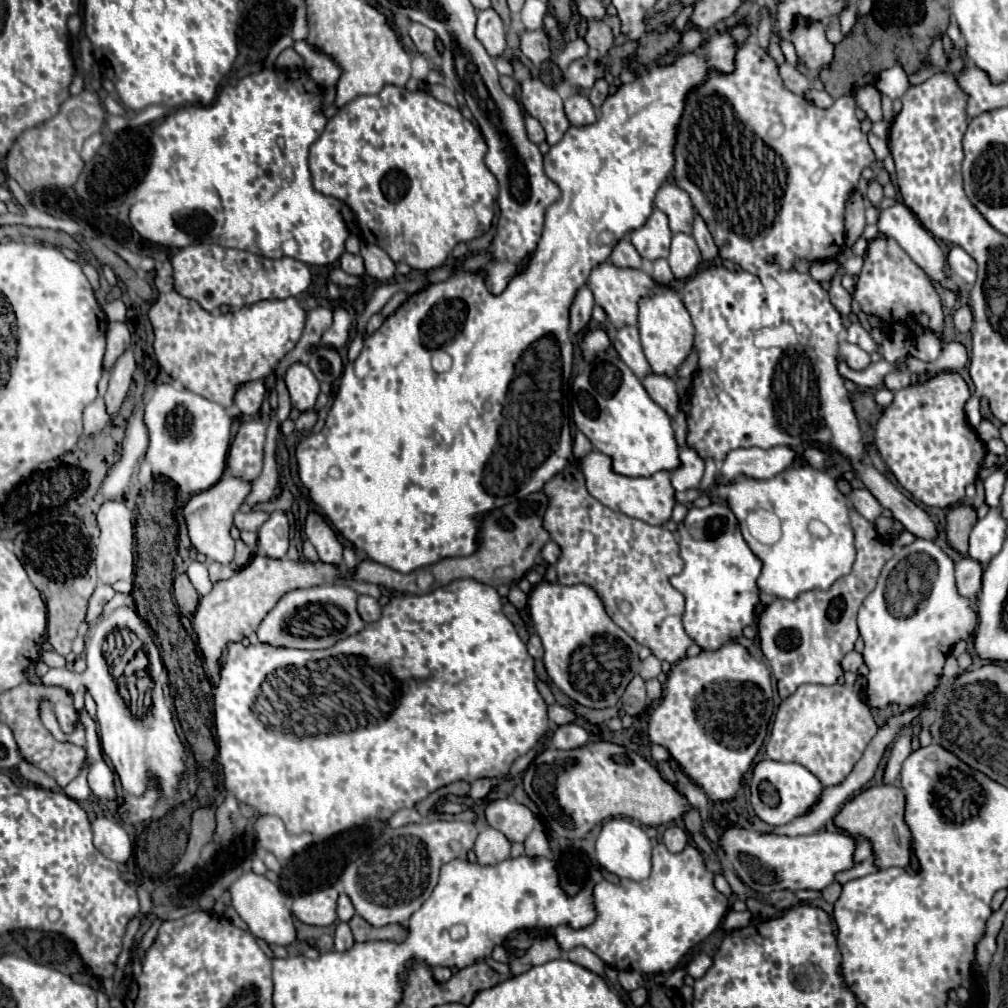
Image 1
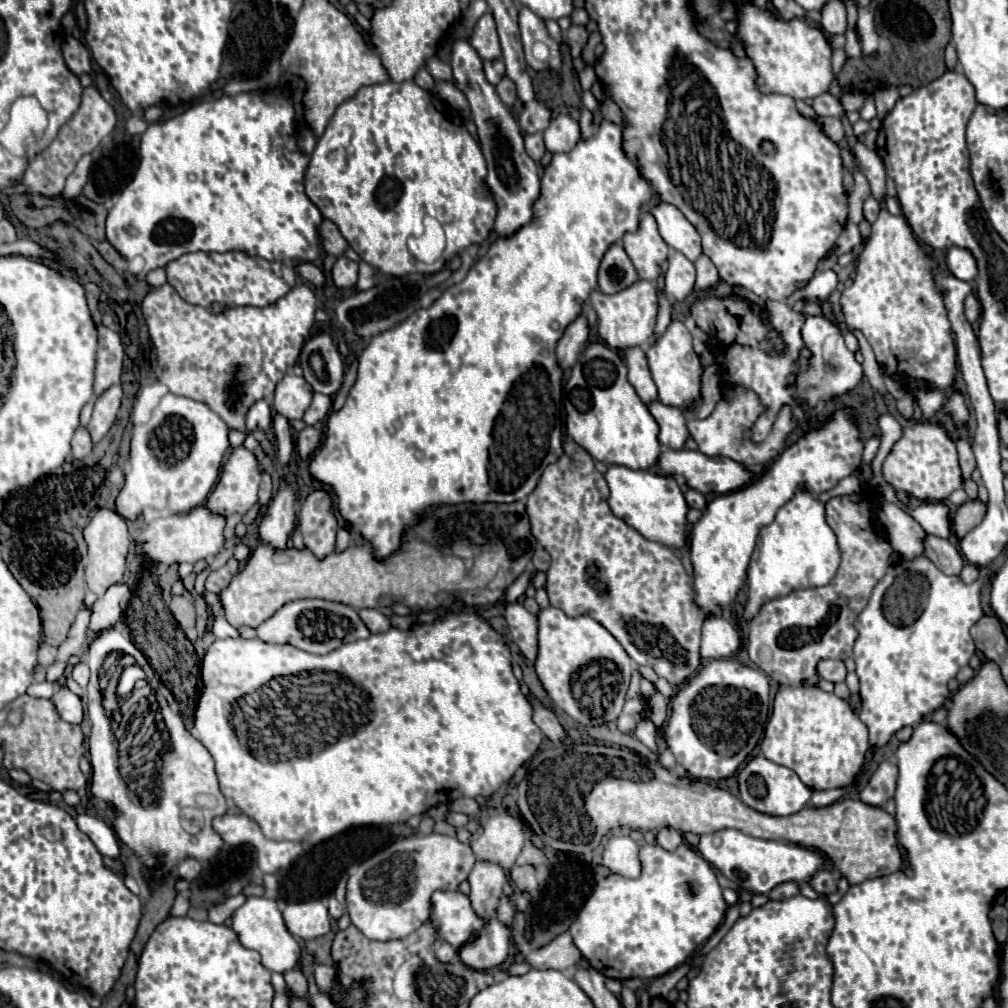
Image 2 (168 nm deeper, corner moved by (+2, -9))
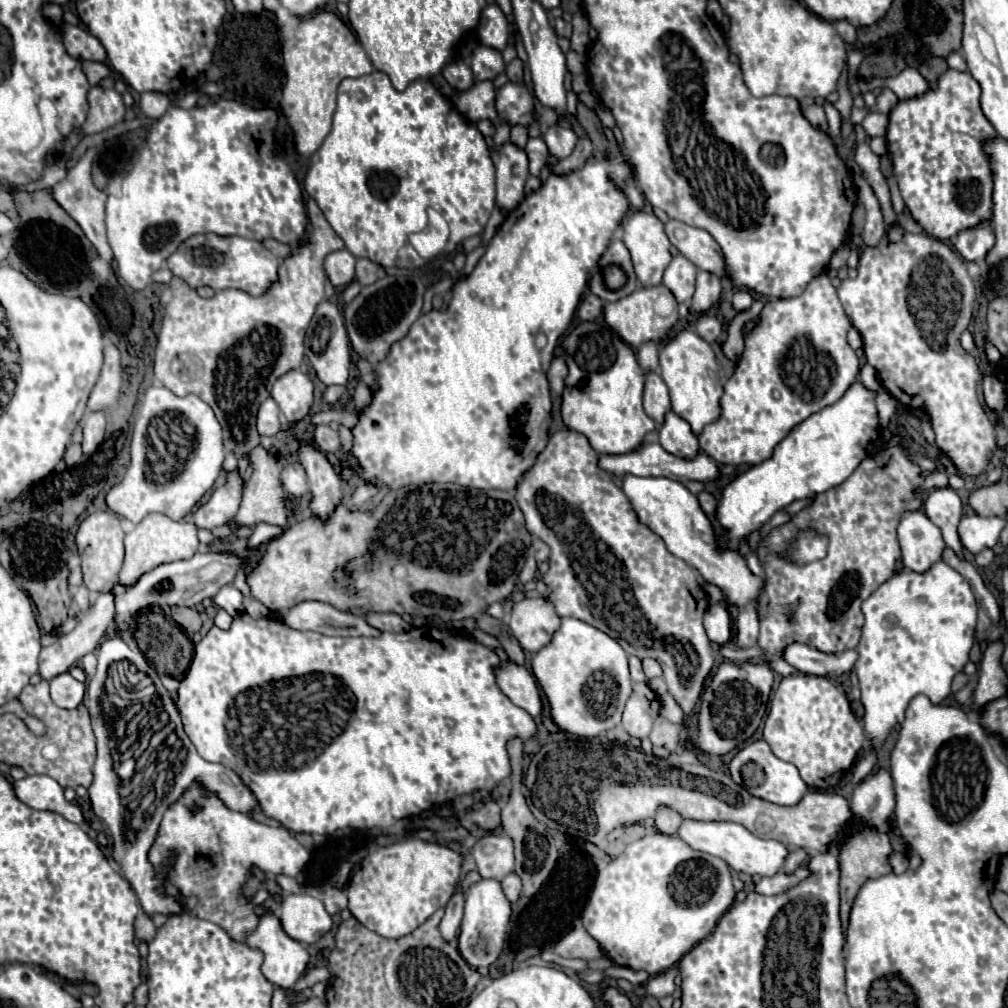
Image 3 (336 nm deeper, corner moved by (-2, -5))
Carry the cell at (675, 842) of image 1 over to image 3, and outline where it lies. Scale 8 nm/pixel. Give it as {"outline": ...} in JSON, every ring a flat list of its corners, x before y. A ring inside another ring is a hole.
{"outline":[[658,808,656,812,656,828,662,832,662,834,678,834,678,826,682,822,682,816,672,810,672,808]]}

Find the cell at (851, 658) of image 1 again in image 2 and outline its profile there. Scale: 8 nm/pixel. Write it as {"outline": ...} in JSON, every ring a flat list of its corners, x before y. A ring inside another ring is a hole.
{"outline":[[822,660,818,664,818,674,830,682,844,682,846,680,846,666,842,660]]}

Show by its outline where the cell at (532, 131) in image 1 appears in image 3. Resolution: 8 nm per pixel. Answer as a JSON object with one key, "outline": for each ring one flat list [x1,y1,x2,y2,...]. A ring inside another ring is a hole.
{"outline":[[530,138,526,148,524,148,524,152,528,154,528,172,532,176,538,176,542,166,548,160,548,148,546,148,544,140,542,138]]}

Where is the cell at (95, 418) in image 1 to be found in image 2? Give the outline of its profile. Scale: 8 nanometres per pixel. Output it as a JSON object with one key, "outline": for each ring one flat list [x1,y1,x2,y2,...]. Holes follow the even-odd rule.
{"outline":[[80,426,80,428,76,430,74,438,72,438,72,454,74,454,74,458,84,458,84,456,88,456,90,450,92,450,92,446,94,446,94,442,92,442,92,438,90,438,88,428,82,428,82,426]]}

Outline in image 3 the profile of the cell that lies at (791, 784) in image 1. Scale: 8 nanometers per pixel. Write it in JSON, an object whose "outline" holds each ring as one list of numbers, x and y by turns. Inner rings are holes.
{"outline":[[756,740,752,744,746,744,742,750,738,750,728,768,730,768,732,780,736,784,740,784,742,788,746,788,752,796,780,804,780,806,798,804,802,800,802,796,808,792,808,786,800,778,796,766,776,758,764,740]]}

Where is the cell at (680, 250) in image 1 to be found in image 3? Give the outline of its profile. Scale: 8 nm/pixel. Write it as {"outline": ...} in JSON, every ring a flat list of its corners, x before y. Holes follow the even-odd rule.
{"outline":[[674,256,668,268,664,270,662,278,664,286,674,294,674,298,682,304,688,304,692,294,694,294,694,282,696,282,696,266,684,258,684,256]]}

